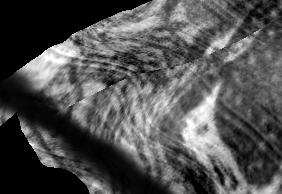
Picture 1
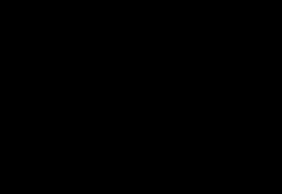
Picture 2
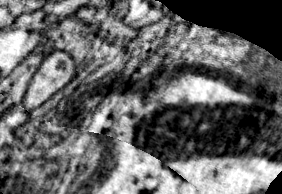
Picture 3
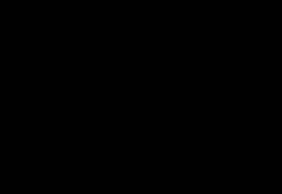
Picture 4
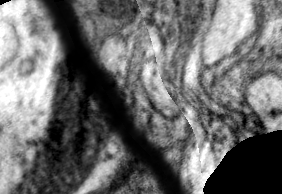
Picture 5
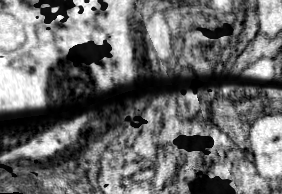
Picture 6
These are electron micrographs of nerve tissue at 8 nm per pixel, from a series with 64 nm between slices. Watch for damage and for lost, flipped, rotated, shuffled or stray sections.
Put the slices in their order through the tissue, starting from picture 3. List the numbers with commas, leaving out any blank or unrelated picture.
3, 5, 6, 1

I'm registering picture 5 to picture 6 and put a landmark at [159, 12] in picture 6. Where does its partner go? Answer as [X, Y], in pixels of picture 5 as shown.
[111, 36]

